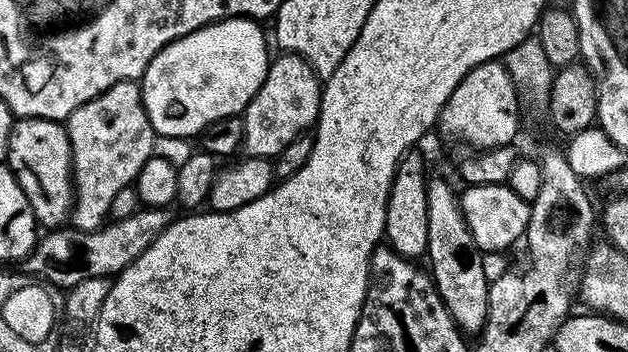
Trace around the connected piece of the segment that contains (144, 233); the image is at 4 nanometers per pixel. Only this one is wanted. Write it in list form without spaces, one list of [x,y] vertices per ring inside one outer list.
[[[142,207],[130,217],[110,221],[95,232],[79,231],[72,226],[54,229],[38,241],[31,255],[22,261],[22,269],[26,275],[47,280],[63,290],[71,289],[87,278],[116,276],[176,220],[173,211],[172,207]]]

